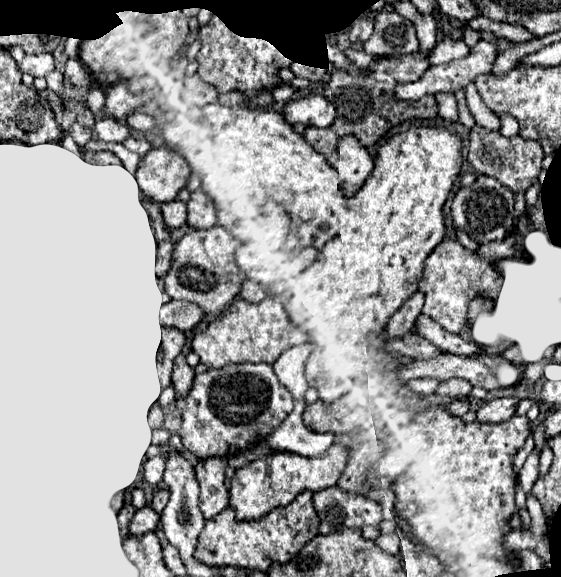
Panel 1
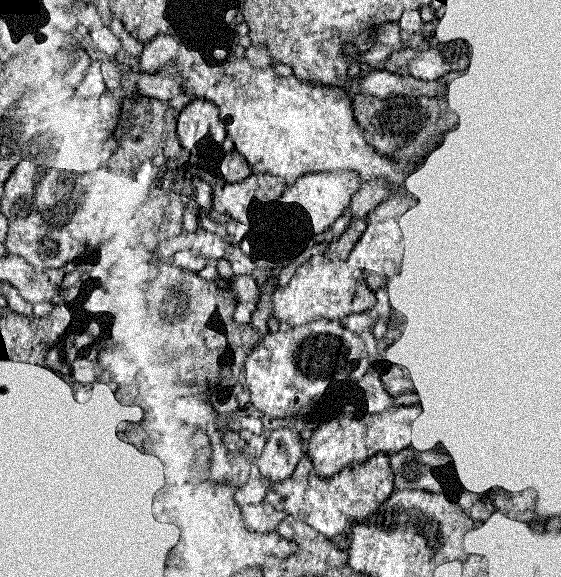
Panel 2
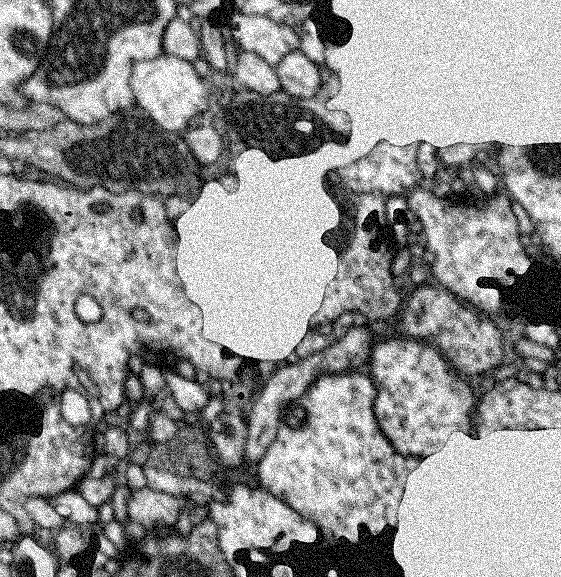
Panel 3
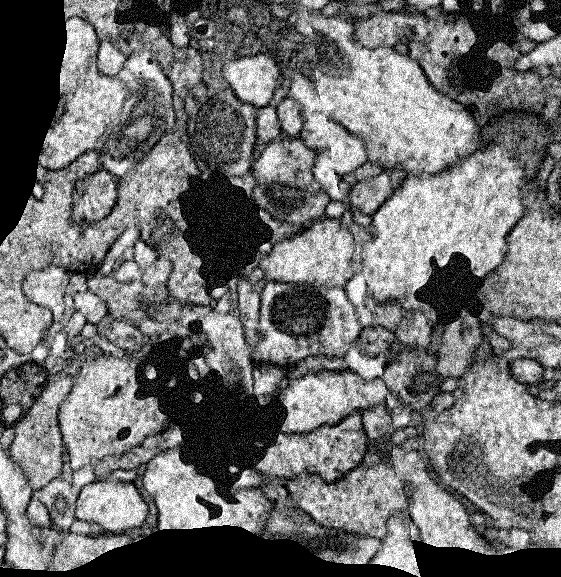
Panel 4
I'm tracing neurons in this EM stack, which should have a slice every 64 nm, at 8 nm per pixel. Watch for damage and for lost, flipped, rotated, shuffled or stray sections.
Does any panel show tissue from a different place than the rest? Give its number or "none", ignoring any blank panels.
3

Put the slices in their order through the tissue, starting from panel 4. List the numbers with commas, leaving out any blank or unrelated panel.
4, 1, 2

